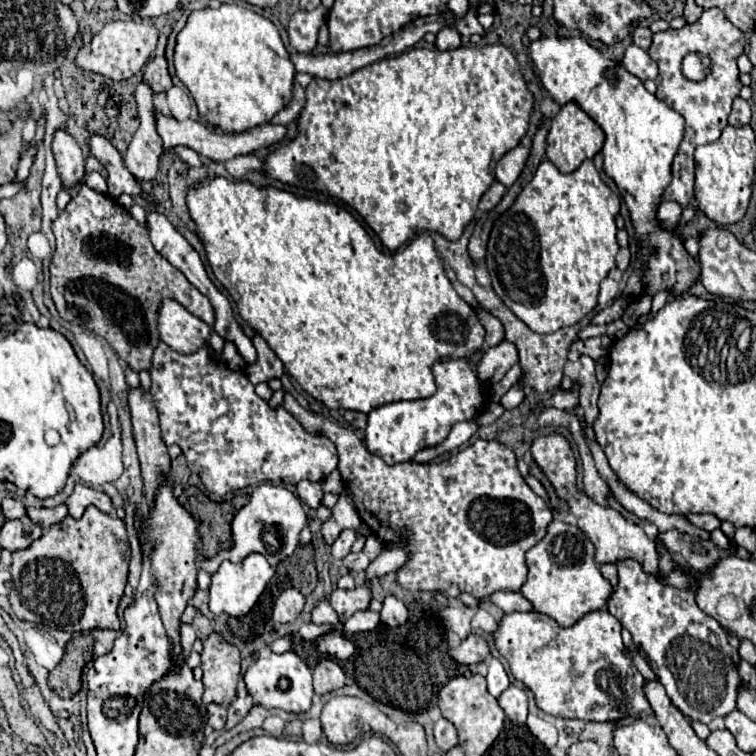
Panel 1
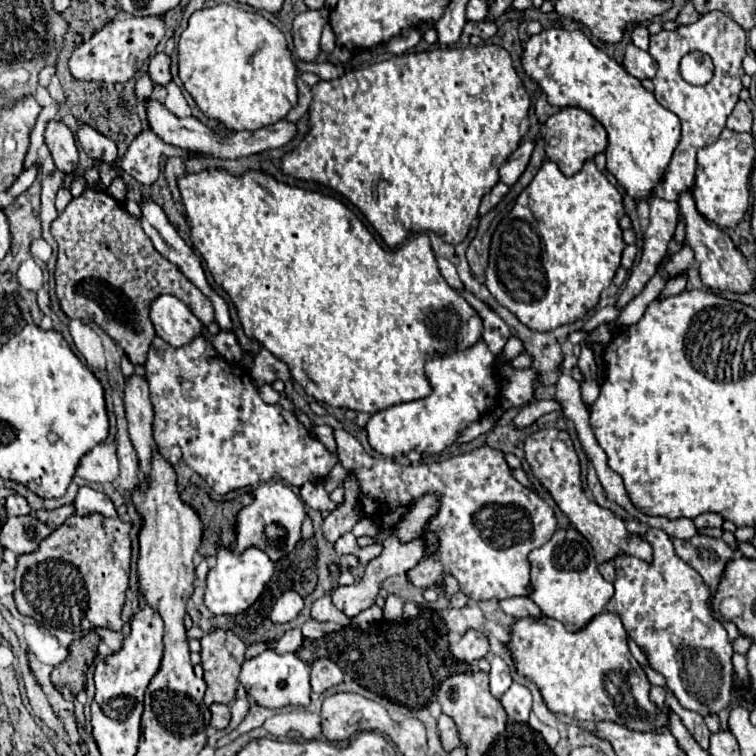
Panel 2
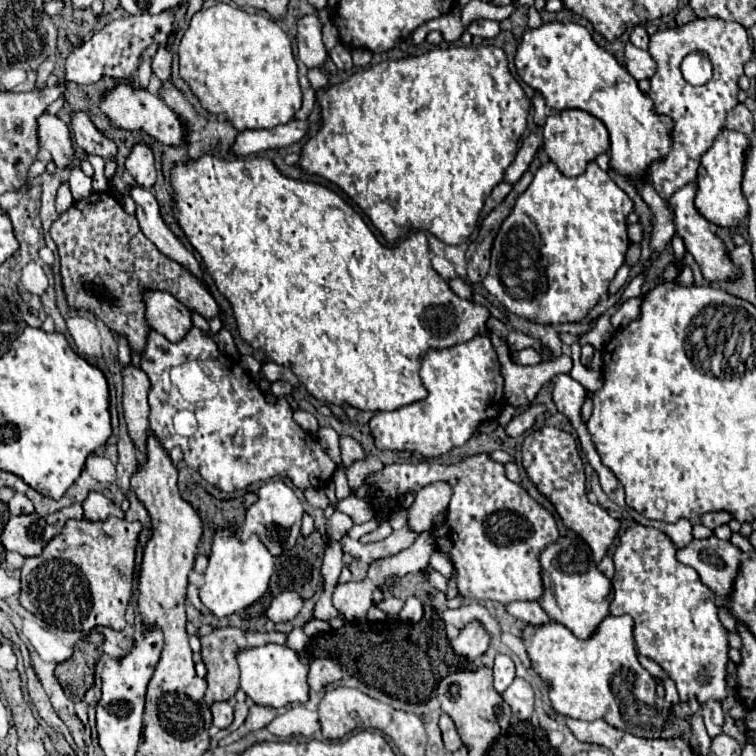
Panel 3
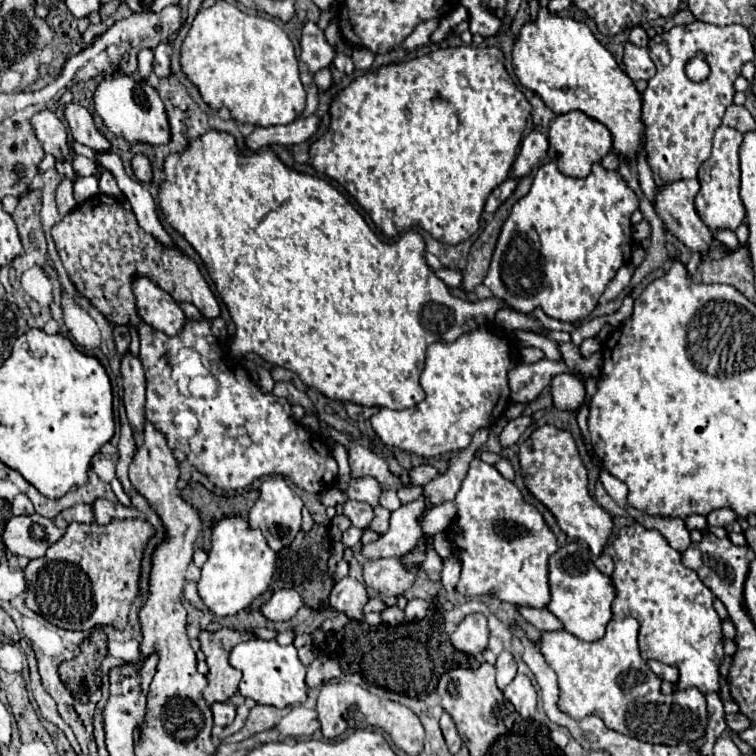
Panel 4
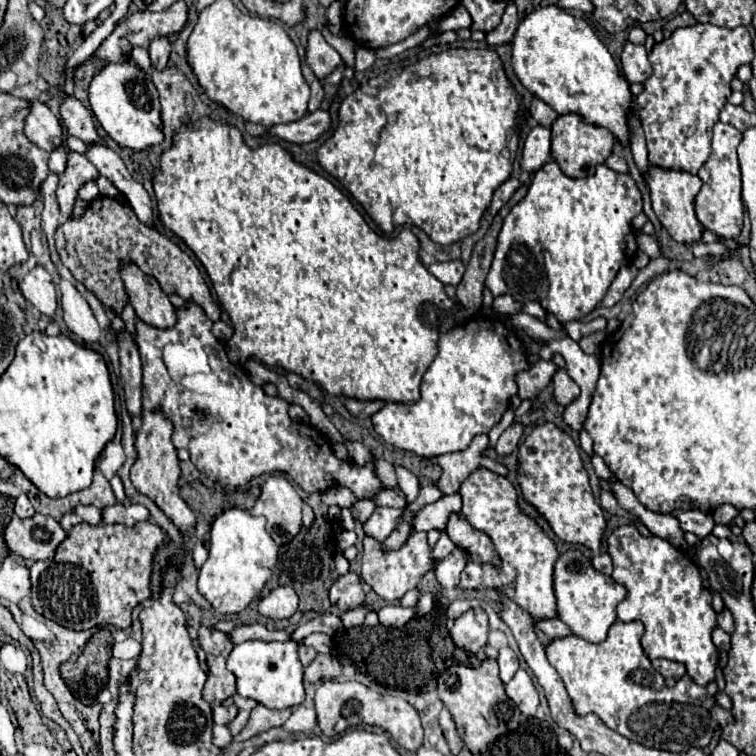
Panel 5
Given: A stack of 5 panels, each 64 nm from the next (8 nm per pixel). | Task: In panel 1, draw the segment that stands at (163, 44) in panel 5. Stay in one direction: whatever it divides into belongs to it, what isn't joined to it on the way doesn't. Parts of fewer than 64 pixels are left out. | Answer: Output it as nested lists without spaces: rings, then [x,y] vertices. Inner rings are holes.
[[[156,56],[148,62],[144,76],[142,76],[142,82],[152,88],[152,94],[166,92],[172,86],[170,74],[168,74],[168,64],[166,64],[164,56]]]

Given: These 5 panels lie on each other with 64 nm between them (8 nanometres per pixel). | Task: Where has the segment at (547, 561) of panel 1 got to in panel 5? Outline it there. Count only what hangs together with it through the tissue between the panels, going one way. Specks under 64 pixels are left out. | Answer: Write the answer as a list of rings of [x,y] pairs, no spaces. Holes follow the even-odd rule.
[[[570,548],[558,556],[554,564],[554,594],[558,618],[572,630],[572,634],[588,640],[602,642],[608,636],[608,628],[616,622],[616,604],[624,600],[624,586],[616,584],[612,576],[594,570],[592,562],[582,550]]]

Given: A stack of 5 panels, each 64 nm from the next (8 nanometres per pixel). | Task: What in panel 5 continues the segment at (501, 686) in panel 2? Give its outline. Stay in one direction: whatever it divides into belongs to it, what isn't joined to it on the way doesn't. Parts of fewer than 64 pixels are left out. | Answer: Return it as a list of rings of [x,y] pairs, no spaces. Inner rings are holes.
[[[504,646],[500,650],[498,666],[500,666],[500,680],[504,684],[508,684],[512,680],[512,676],[516,674],[516,670],[518,670],[518,658],[516,658],[516,654],[508,646]]]

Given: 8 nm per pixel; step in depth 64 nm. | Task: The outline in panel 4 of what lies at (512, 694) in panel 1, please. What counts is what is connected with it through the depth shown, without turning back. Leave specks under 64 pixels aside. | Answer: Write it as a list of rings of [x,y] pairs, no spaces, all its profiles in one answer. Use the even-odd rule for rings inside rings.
[[[516,674],[516,678],[504,688],[506,700],[512,702],[516,712],[522,718],[530,718],[536,710],[536,690],[532,682],[524,674]]]

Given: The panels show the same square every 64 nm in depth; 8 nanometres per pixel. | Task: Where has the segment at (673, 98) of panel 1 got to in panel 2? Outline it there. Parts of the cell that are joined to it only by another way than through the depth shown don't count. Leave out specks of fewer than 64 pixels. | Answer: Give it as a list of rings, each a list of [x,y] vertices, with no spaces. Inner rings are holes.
[[[718,10],[700,16],[700,20],[694,24],[680,26],[676,30],[662,30],[650,36],[648,54],[658,62],[658,72],[654,76],[654,96],[664,108],[672,110],[682,120],[682,140],[676,146],[672,162],[664,172],[662,184],[656,188],[658,198],[678,200],[682,192],[694,186],[696,152],[720,138],[720,132],[726,128],[726,118],[738,102],[738,94],[742,90],[740,78],[744,76],[742,58],[746,56],[746,46],[746,32]],[[694,50],[706,52],[714,62],[714,76],[704,86],[688,84],[678,70],[682,56]]]

